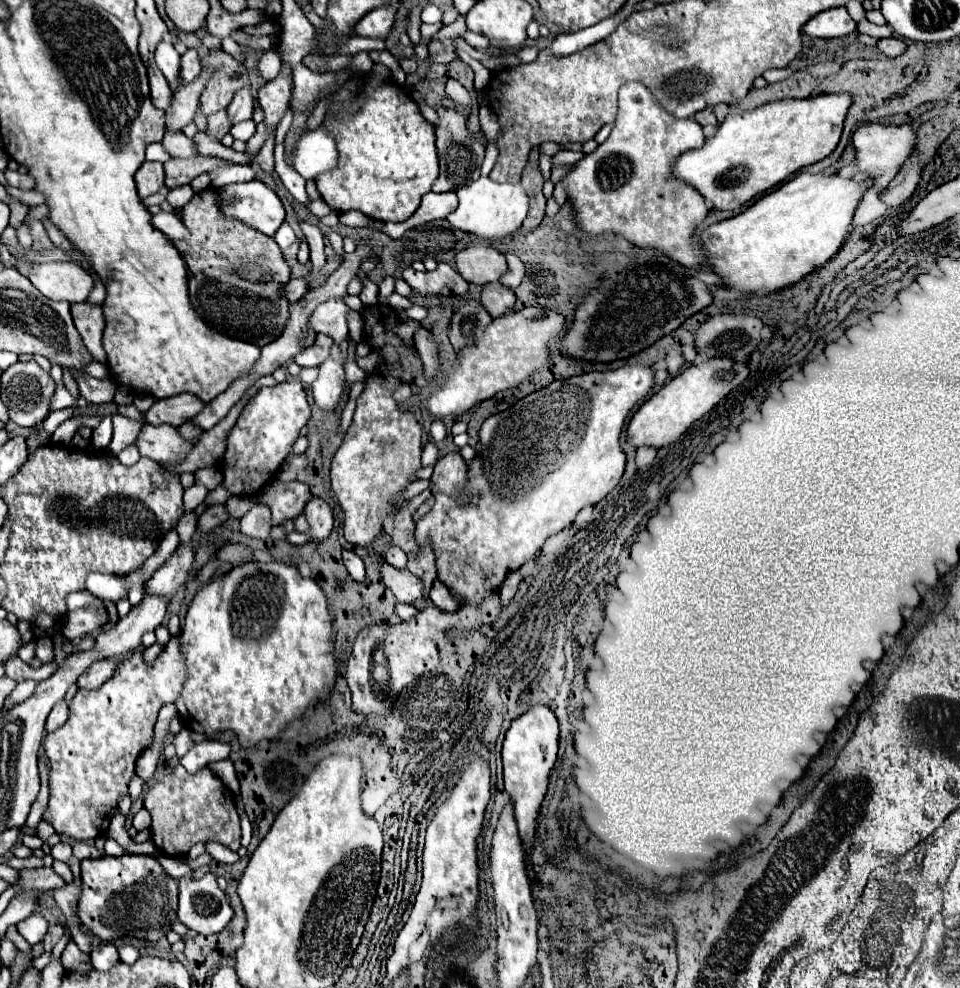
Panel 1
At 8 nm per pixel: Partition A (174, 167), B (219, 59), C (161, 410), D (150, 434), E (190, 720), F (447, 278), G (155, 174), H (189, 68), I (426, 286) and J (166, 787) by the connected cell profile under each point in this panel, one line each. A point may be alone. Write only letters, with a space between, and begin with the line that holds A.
A
B
C
D
E
F I
G
H
J

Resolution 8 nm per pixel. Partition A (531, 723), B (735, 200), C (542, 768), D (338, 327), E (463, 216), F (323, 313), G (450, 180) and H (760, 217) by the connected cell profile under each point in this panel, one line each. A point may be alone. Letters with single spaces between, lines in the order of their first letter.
A C
B
D F
E
G
H

